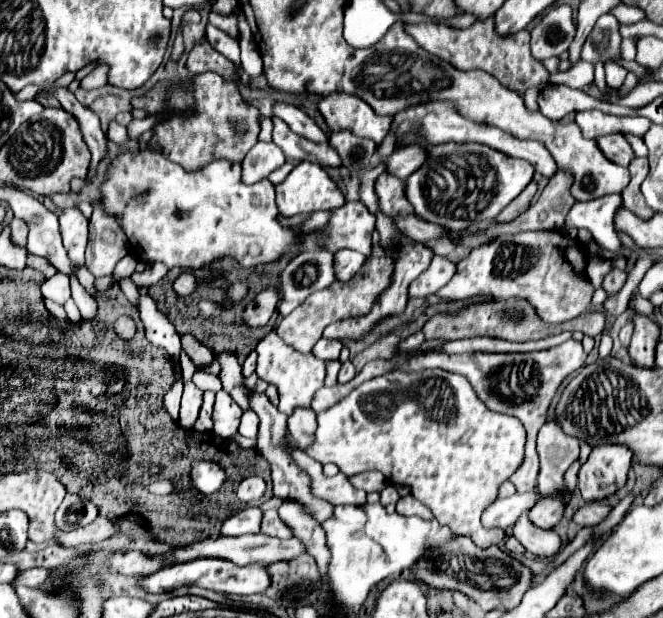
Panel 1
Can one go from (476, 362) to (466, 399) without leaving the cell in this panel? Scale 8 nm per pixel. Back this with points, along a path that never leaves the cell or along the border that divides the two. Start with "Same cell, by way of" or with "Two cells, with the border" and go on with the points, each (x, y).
Two cells, with the border (453, 373), (466, 377), (469, 383), (473, 385), (474, 392), (477, 392), (478, 398), (481, 398), (485, 405)

